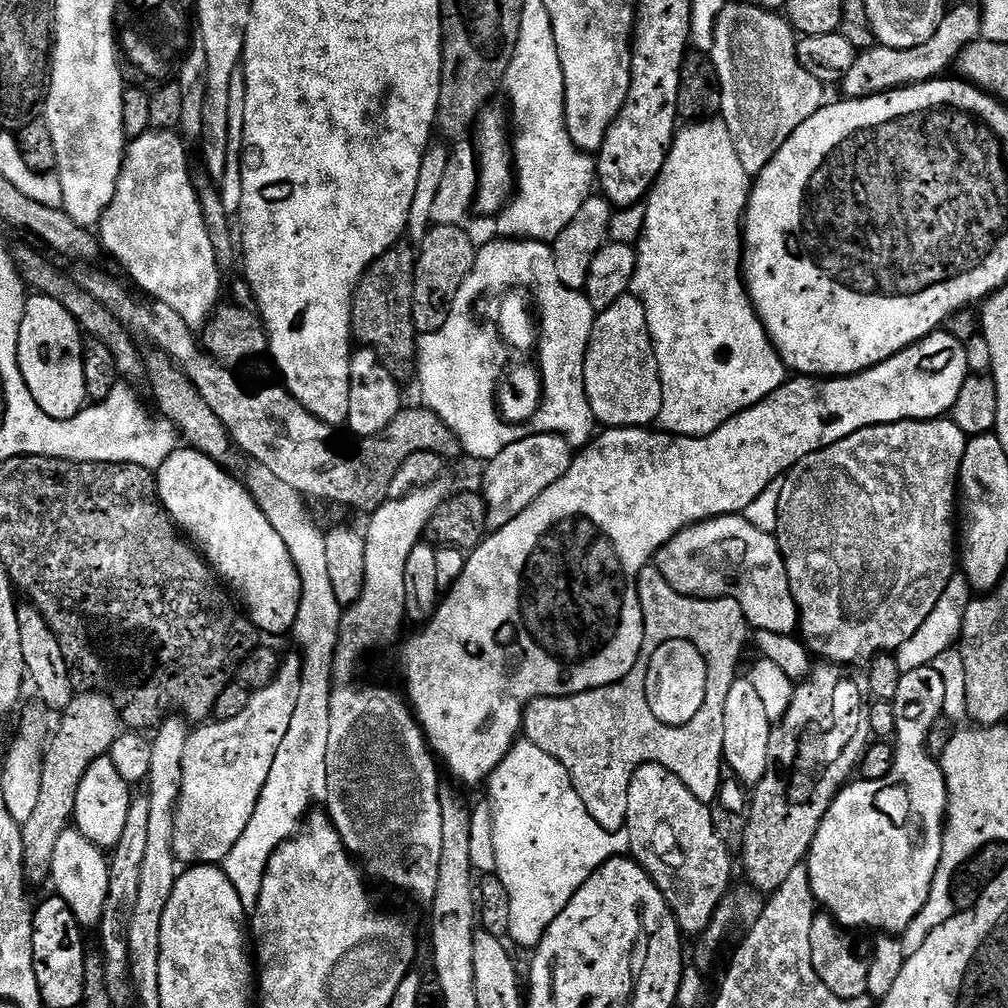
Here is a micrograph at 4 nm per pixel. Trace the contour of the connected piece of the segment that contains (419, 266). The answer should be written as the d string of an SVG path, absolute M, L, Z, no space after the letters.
M432 224L424 239L419 241L412 299L412 313L417 333L437 332L444 325L456 295L460 293L466 278L474 270L478 244L472 241L472 236L466 229L467 227L459 224Z

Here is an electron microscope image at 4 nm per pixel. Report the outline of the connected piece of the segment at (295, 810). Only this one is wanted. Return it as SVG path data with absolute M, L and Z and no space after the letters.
M253 463L252 467L252 480L254 484L250 486L250 491L255 496L257 502L260 504L260 509L266 514L266 518L274 530L278 530L278 534L282 534L282 542L286 542L286 550L290 550L290 556L294 562L298 574L300 575L300 606L298 612L298 618L296 619L296 626L294 629L294 637L300 643L299 651L302 653L302 665L300 667L300 677L302 678L302 690L298 690L298 706L294 709L294 718L290 718L290 730L286 730L286 738L282 738L282 746L278 746L278 754L274 754L274 766L270 766L270 778L266 780L266 786L262 790L262 794L258 798L258 806L254 810L254 818L250 818L250 826L246 826L246 830L242 834L242 838L238 840L234 846L234 850L230 850L230 854L222 865L224 872L230 878L230 882L234 886L234 890L238 890L238 898L242 902L242 906L245 910L255 909L256 903L260 898L260 891L262 890L262 884L264 882L264 875L266 874L266 868L270 862L272 855L279 850L279 848L285 844L287 840L291 840L302 827L302 821L309 815L312 803L316 799L327 797L328 794L328 771L326 770L326 750L330 746L330 698L332 697L332 685L334 683L334 669L336 667L336 648L340 645L340 618L342 615L342 609L338 598L334 598L334 589L330 582L330 566L326 562L326 542L324 541L325 533L320 532L318 525L312 521L312 516L308 513L305 497L300 495L298 490L294 490L294 486L286 486L286 482L282 482L282 478L274 478L274 474L270 474L270 470L266 470L262 465Z

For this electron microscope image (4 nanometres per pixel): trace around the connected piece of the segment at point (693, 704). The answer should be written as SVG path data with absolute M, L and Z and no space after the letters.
M686 644L664 645L654 654L646 676L646 694L654 718L663 725L680 727L693 720L702 708L708 685L707 659Z

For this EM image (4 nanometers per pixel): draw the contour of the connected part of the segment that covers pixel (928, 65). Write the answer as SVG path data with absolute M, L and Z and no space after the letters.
M975 3L960 4L957 8L949 7L945 11L944 17L940 20L938 30L926 42L922 42L922 46L914 46L913 48L886 48L877 46L861 51L857 55L854 66L850 68L850 74L846 74L846 78L842 82L843 95L845 97L861 100L864 96L876 96L879 92L891 92L894 88L906 88L910 84L923 84L925 80L934 80L945 75L944 72L948 67L955 65L960 59L960 55L966 46L975 43L981 39L982 29L980 26L981 9Z

